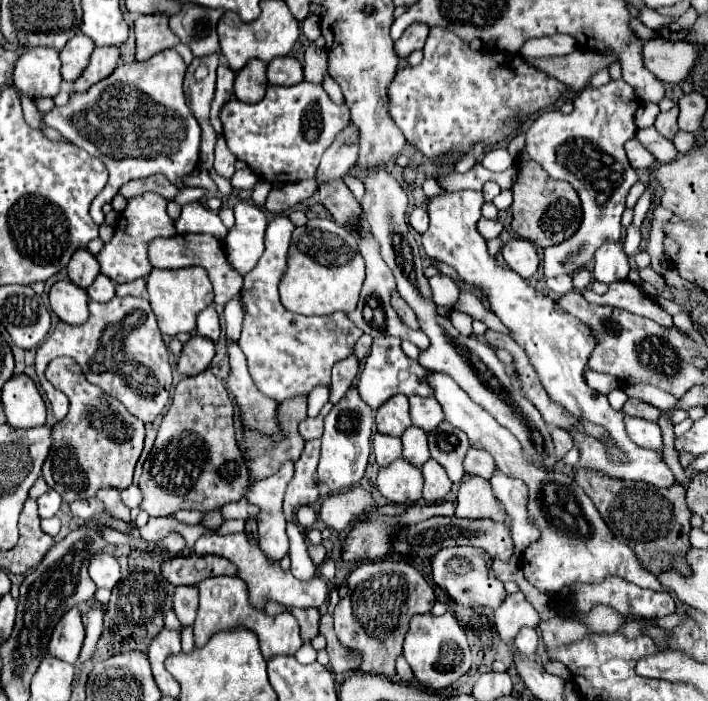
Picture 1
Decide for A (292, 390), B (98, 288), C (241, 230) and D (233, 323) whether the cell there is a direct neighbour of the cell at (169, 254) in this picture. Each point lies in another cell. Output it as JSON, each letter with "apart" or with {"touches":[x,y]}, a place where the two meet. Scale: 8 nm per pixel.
{"A":{"touches":[242,285]},"B":"apart","C":{"touches":[230,264]},"D":{"touches":[231,299]}}

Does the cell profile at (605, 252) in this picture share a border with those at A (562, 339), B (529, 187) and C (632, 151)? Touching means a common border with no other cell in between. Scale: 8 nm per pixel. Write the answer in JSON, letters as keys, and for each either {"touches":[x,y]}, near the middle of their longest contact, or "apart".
{"A":"apart","B":"apart","C":"apart"}

